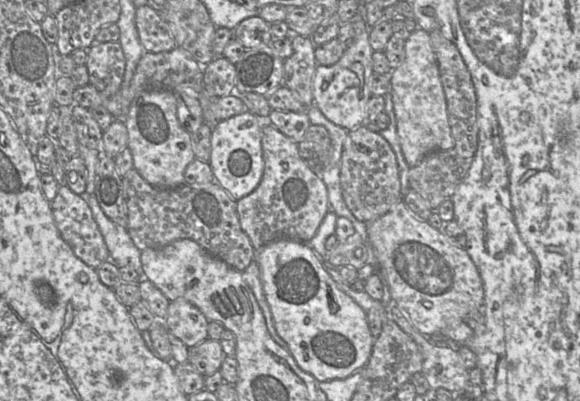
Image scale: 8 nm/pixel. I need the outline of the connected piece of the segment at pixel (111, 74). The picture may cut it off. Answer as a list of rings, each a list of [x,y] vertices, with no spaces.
[[[117,42],[93,43],[88,49],[86,67],[89,84],[104,96],[112,96],[121,87],[126,60],[121,44]]]

